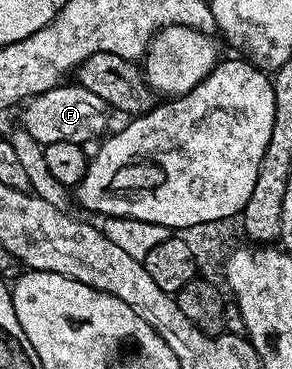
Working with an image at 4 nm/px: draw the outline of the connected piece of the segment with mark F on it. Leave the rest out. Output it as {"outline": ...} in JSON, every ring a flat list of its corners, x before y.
{"outline":[[68,85,51,86,46,92,29,98,23,103,22,129,30,136,34,136,34,140,38,140,43,147,55,142,78,142,81,144,91,142,99,139,109,129,109,127,107,128,109,111,106,109,104,101,98,96,94,96,94,92,90,92,85,86]]}

